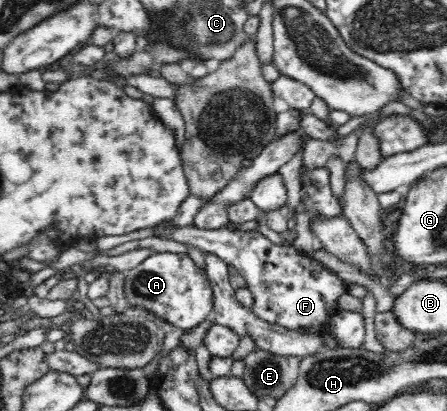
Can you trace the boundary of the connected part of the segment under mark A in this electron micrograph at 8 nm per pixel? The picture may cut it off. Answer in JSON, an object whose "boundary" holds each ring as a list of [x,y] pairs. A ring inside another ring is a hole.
{"boundary":[[[163,252],[151,254],[134,268],[123,272],[123,294],[132,308],[146,310],[159,324],[168,324],[183,334],[191,333],[214,312],[214,292],[206,271],[187,253]]]}

